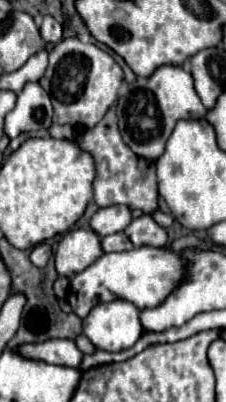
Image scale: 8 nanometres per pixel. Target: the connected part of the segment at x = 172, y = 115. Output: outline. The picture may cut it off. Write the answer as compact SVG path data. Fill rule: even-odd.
M159 66L153 76L137 78L117 100L121 136L135 154L147 160L157 160L163 154L165 142L179 120L201 120L205 114L207 110L193 88L193 78L183 66ZM131 116L137 118L137 124L127 124Z

